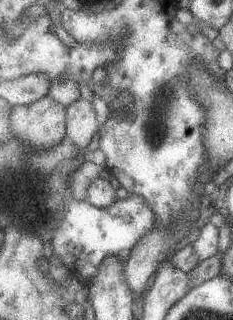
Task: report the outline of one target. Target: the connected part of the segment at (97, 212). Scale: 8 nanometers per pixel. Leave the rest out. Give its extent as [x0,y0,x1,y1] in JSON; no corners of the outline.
[51,194,157,285]

